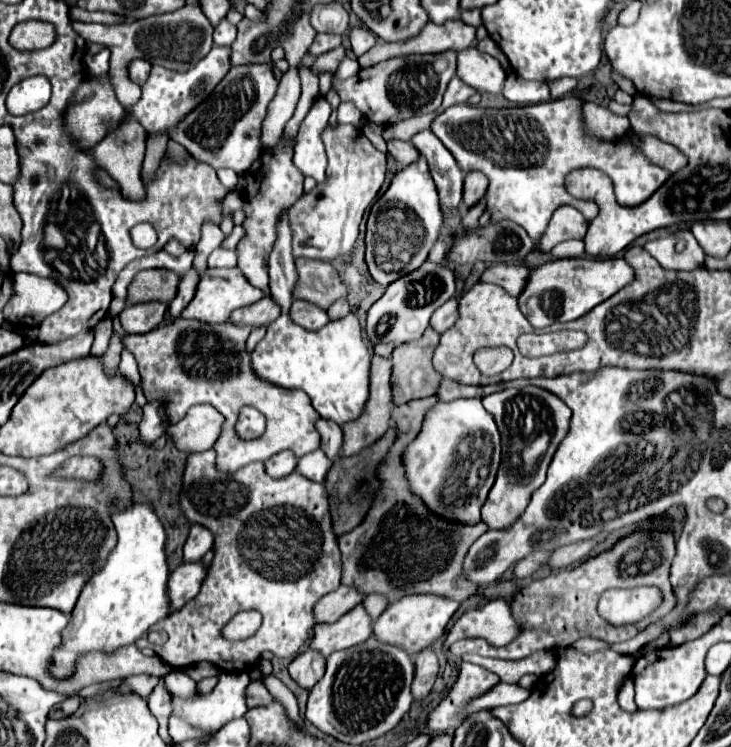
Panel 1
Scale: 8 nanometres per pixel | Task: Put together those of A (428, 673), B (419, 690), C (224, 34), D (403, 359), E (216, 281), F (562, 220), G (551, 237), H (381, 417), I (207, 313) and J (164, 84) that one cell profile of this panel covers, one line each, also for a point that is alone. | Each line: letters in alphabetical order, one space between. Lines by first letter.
A B
C
D
E I
F G
H
J

